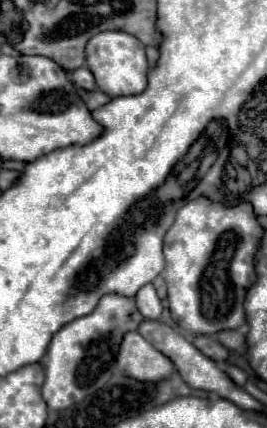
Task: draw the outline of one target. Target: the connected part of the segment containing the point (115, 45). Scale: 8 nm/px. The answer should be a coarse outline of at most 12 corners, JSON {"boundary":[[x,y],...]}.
{"boundary":[[125,31],[85,47],[97,87],[137,95],[147,87],[145,45]]}

